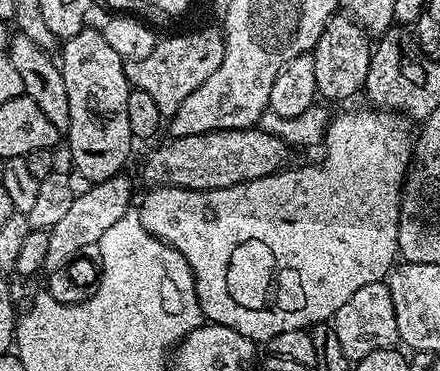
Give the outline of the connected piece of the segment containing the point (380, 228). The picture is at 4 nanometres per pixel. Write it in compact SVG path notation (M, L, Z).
M366 110L355 111L352 115L339 115L336 119L334 116L331 127L333 131L339 131L339 139L326 144L327 156L324 157L320 167L299 167L296 171L284 169L278 171L276 175L261 177L257 181L249 181L216 191L190 191L184 187L156 187L146 192L147 200L144 201L143 208L138 208L137 214L151 235L173 249L177 249L181 257L189 261L189 269L195 278L197 301L201 305L206 322L225 325L225 329L233 329L233 333L241 333L241 337L251 340L252 343L265 345L273 337L277 337L277 333L289 333L289 329L302 331L314 327L316 323L325 323L334 319L337 309L341 309L341 305L345 305L345 301L349 301L349 297L353 297L357 289L386 280L391 268L397 263L399 201L401 188L405 182L405 164L408 162L409 155L408 152L407 155L403 152L403 143L397 136L387 135L387 130L391 127L387 119L390 118L382 110Z

